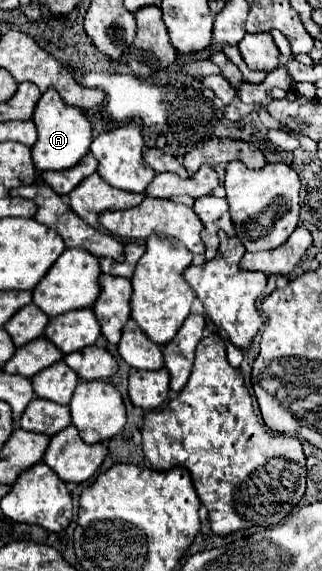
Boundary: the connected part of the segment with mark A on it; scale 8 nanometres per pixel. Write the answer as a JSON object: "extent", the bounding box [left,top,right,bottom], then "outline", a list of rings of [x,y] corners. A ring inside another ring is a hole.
{"extent":[31,88,91,170],"outline":[[[49,88],[41,98],[33,114],[33,122],[37,126],[37,142],[31,146],[33,164],[37,170],[65,170],[75,166],[87,152],[91,144],[91,124],[83,110],[75,106],[67,106],[61,96]]]}

